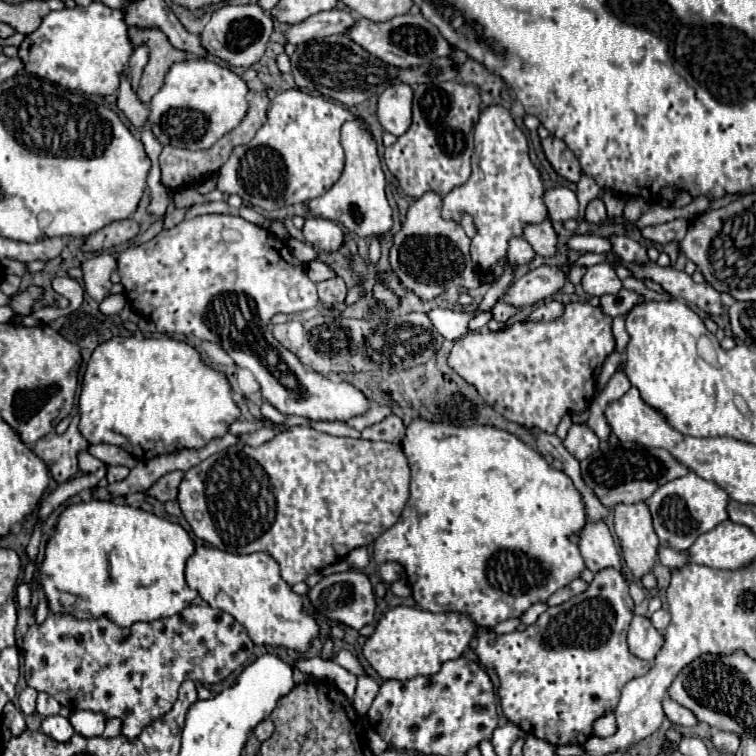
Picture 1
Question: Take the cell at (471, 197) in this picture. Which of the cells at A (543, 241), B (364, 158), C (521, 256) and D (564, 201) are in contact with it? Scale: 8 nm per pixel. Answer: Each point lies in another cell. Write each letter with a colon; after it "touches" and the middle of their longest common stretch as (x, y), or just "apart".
A: touches (533, 223)
B: apart
C: touches (508, 244)
D: touches (545, 204)

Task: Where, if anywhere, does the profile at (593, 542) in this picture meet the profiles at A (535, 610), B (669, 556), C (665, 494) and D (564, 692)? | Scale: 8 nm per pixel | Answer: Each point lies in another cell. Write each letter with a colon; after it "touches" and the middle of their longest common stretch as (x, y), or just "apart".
A: apart
B: apart
C: apart
D: touches (609, 567)

